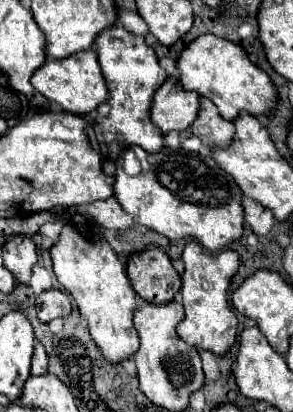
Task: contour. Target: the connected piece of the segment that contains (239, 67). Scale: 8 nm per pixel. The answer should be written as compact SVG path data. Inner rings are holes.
M201 35L181 53L181 57L177 59L177 67L181 73L179 79L183 87L189 91L197 91L201 97L211 99L217 105L219 115L227 121L235 121L241 111L259 117L273 113L277 107L277 87L263 69L249 61L245 49L237 43L215 35Z

